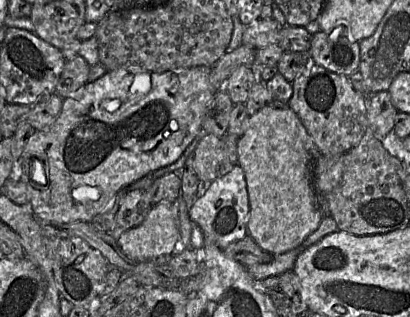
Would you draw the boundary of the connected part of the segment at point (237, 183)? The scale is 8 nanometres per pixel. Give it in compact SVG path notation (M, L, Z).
M239 165L212 181L205 194L197 197L189 209L191 221L201 228L206 240L211 240L221 251L248 236L249 214L247 183L244 171Z

